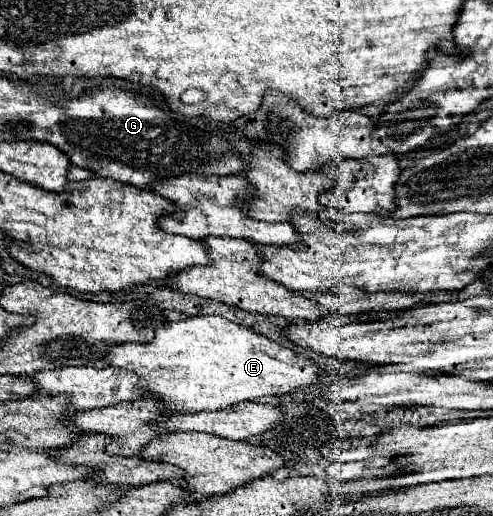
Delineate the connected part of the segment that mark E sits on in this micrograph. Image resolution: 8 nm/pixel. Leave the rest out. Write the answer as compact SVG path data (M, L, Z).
M193 316L187 320L171 322L165 328L157 328L155 340L149 344L119 344L107 352L107 364L135 370L141 376L141 384L153 394L161 396L165 406L177 412L203 412L203 410L225 410L229 406L251 402L267 396L283 396L299 388L321 384L327 378L321 364L309 360L303 354L247 328L235 324L223 316Z

